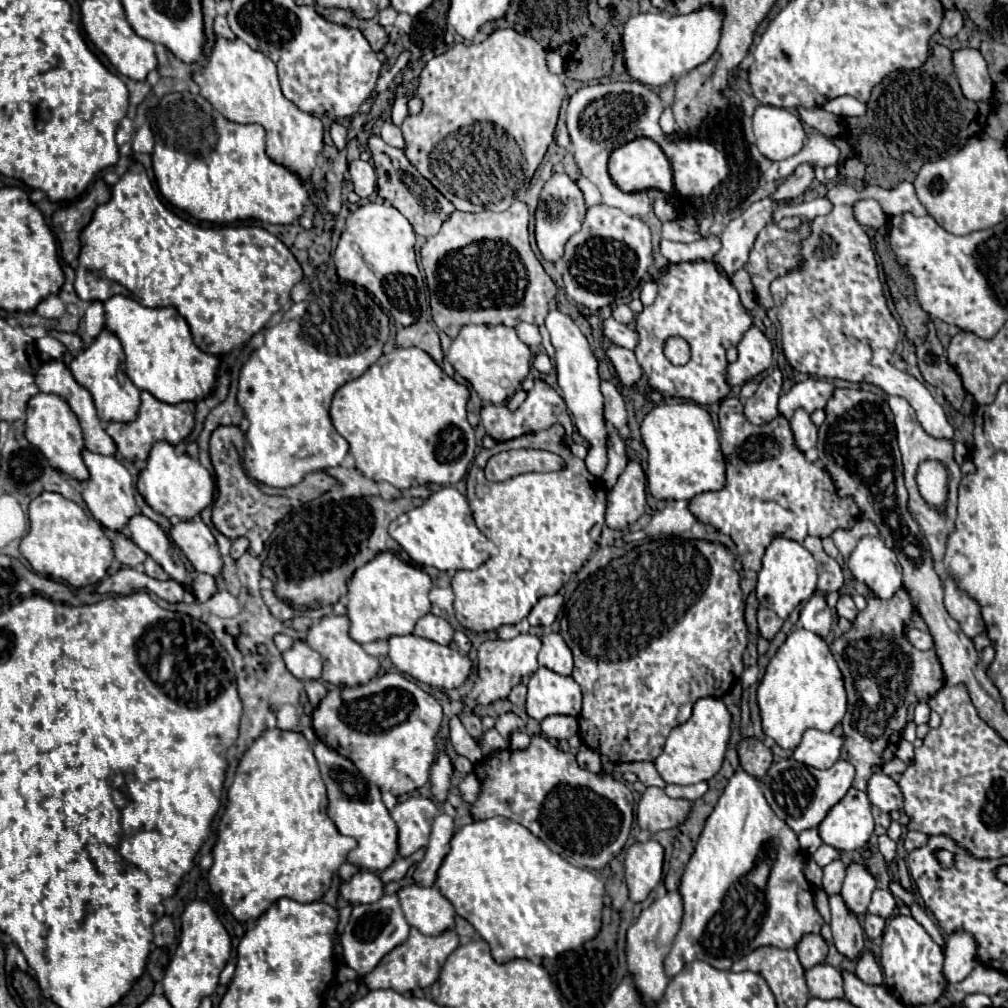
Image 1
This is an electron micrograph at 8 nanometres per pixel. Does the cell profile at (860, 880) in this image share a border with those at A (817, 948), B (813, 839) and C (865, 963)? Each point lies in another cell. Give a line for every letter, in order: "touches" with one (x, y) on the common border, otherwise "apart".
A: apart
B: apart
C: apart

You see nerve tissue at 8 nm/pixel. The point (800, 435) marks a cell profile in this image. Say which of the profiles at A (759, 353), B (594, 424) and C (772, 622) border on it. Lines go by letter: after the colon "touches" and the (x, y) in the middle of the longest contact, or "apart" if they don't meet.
A: apart
B: apart
C: apart

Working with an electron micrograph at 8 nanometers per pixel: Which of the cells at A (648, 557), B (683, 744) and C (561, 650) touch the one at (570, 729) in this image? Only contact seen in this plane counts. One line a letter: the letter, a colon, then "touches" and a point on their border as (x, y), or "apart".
A: touches (577, 725)
B: apart
C: apart

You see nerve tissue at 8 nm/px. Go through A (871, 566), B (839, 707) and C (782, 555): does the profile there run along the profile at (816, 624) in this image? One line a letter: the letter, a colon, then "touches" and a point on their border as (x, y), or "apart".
A: apart
B: touches (812, 632)
C: touches (807, 598)

